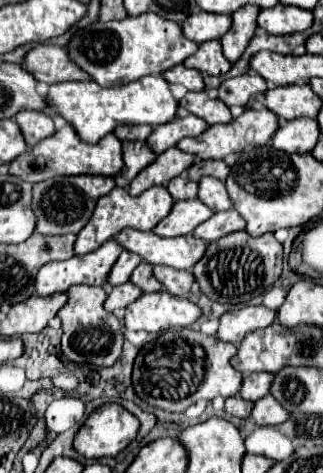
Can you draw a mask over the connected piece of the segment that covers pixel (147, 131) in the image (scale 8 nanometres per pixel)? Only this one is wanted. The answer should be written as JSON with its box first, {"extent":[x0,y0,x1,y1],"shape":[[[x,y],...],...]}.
{"extent":[127,125,153,141],"shape":[[[131,125],[131,127],[129,127],[127,139],[139,139],[139,141],[145,141],[145,139],[151,135],[151,131],[153,131],[151,125]]]}

